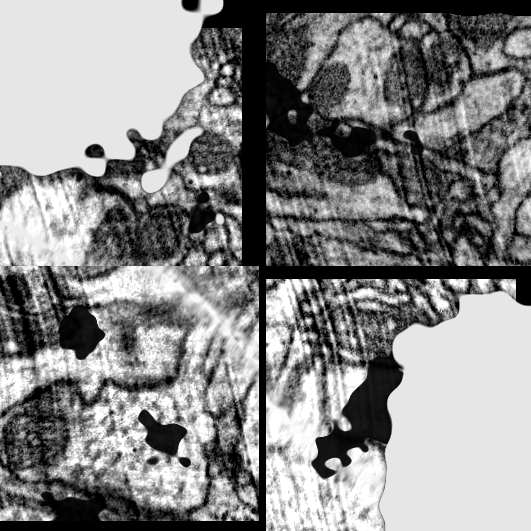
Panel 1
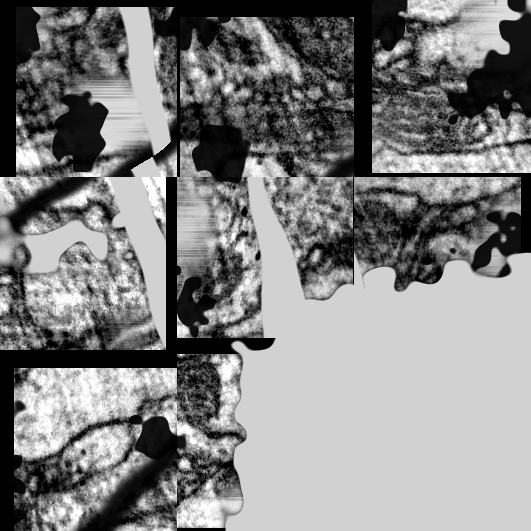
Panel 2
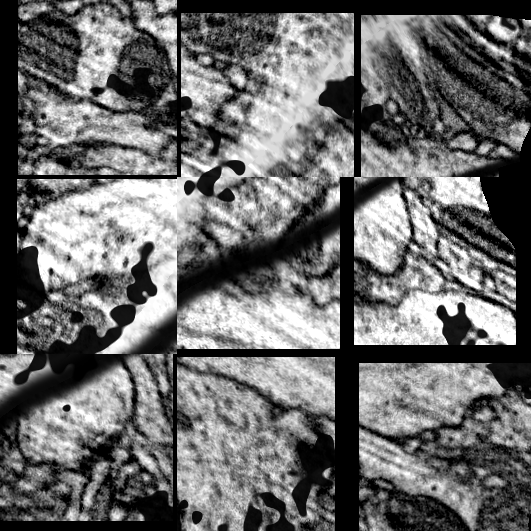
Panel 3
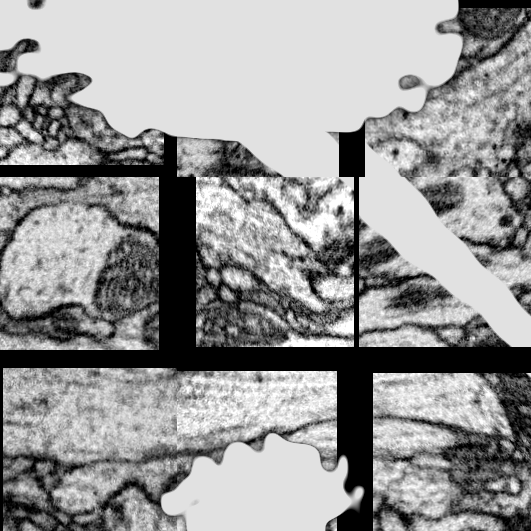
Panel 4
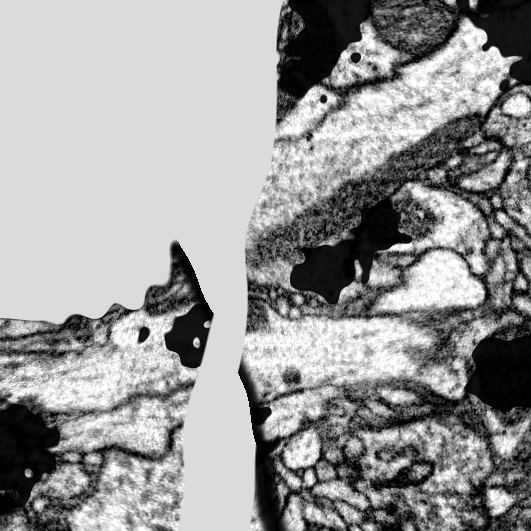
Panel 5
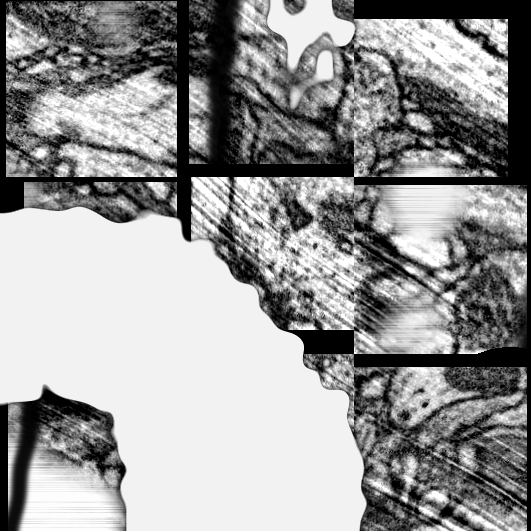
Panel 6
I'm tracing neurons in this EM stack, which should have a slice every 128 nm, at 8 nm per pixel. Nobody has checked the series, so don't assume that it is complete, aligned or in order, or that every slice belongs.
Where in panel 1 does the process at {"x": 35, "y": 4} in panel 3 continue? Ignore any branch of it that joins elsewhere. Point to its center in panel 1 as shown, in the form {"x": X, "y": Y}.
{"x": 411, "y": 31}

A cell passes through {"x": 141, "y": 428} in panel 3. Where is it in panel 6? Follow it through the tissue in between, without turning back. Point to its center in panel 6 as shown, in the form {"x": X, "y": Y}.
{"x": 437, "y": 344}

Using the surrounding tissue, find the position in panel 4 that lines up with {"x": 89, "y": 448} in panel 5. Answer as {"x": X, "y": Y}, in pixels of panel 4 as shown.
{"x": 109, "y": 502}

